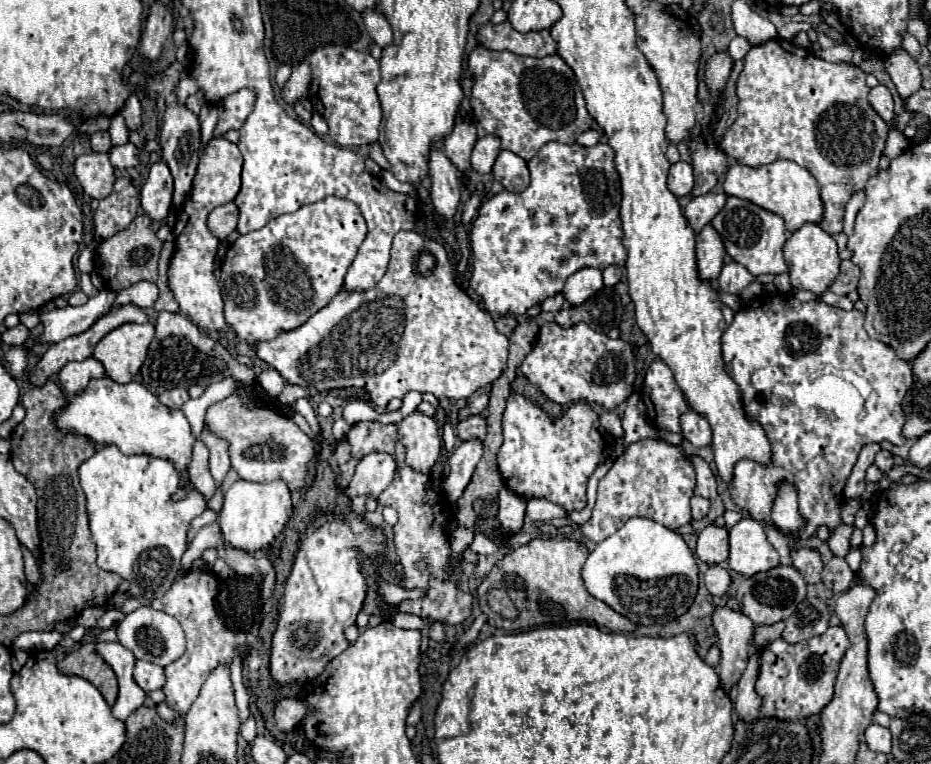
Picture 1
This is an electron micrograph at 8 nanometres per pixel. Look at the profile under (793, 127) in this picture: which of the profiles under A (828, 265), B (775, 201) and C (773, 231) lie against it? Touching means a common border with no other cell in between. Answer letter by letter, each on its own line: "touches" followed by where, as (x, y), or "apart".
A: touches (825, 230)
B: touches (799, 165)
C: apart

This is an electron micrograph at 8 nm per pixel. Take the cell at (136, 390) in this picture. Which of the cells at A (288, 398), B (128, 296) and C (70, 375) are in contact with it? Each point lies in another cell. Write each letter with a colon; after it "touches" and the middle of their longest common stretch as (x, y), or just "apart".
A: apart
B: apart
C: touches (88, 382)

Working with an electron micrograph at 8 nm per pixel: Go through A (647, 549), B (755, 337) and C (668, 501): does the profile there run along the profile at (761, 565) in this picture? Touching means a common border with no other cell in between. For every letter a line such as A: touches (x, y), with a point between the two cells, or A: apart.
A: apart
B: touches (757, 520)
C: apart

